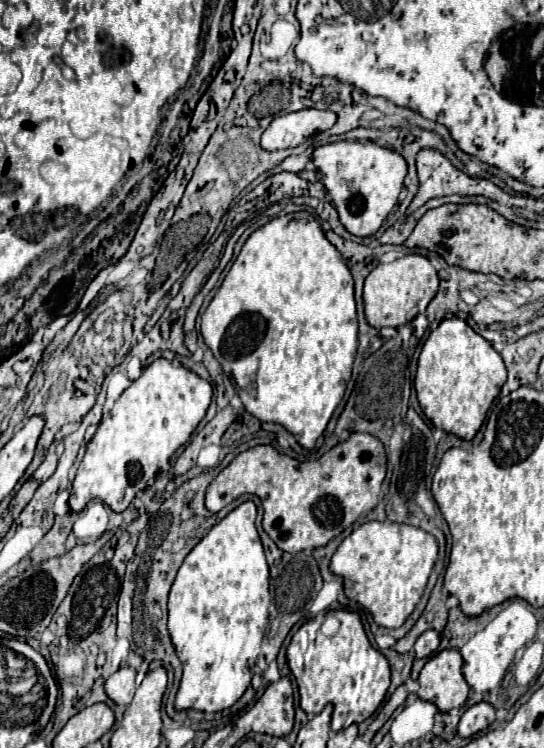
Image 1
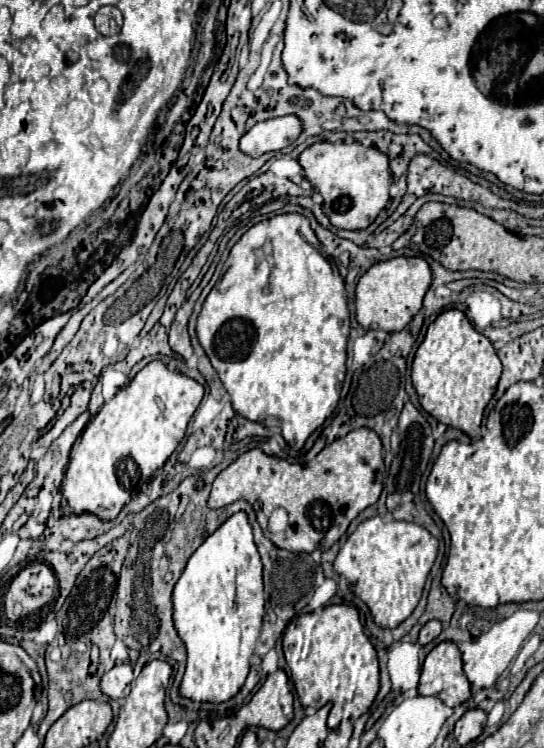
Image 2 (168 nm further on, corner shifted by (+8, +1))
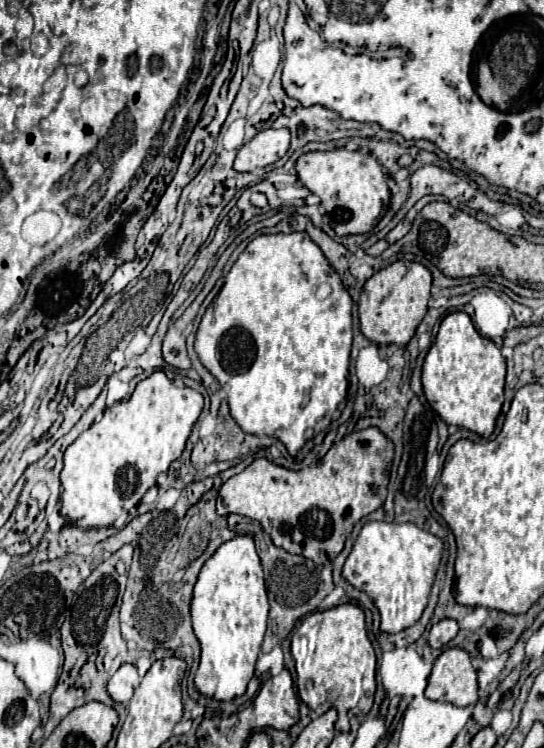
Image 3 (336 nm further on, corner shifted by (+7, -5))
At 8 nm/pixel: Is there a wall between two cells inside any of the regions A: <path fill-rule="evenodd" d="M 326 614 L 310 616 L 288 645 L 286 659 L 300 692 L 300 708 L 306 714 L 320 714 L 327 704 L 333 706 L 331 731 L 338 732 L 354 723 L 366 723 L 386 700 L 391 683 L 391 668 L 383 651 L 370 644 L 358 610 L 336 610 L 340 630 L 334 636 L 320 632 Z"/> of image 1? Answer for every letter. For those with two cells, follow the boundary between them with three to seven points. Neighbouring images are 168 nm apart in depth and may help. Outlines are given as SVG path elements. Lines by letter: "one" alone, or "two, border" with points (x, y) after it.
A: one

